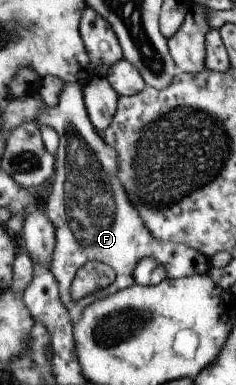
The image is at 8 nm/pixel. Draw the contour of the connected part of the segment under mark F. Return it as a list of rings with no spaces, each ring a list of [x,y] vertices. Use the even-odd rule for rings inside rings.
[[[63,82],[63,87],[61,87],[59,97],[57,97],[57,105],[49,109],[49,107],[43,104],[43,107],[39,109],[39,115],[37,115],[35,121],[39,126],[48,125],[51,129],[54,129],[58,137],[58,146],[56,153],[53,155],[53,181],[51,181],[51,192],[45,201],[44,214],[55,230],[55,245],[51,253],[48,270],[53,276],[55,283],[57,283],[59,301],[61,301],[61,305],[65,306],[71,324],[79,319],[79,315],[81,315],[81,311],[85,309],[86,304],[91,305],[93,301],[97,301],[97,298],[113,295],[113,293],[117,293],[117,291],[133,285],[133,267],[135,267],[137,261],[143,259],[143,257],[155,259],[155,261],[165,269],[167,278],[182,278],[193,274],[205,274],[210,265],[209,259],[201,255],[198,251],[195,251],[191,246],[187,247],[187,245],[183,244],[157,241],[157,239],[147,231],[147,228],[143,225],[143,221],[141,221],[141,217],[139,217],[139,213],[137,213],[135,209],[131,207],[131,203],[127,201],[125,189],[119,185],[119,181],[117,181],[117,177],[115,177],[115,167],[117,167],[117,163],[115,163],[115,161],[117,161],[117,159],[115,159],[115,155],[117,155],[115,149],[109,147],[109,145],[102,140],[100,133],[93,129],[87,117],[81,86],[82,84],[80,83]],[[90,261],[103,262],[109,265],[114,271],[115,279],[113,283],[105,287],[105,289],[97,289],[97,291],[89,293],[87,297],[84,297],[84,301],[71,301],[71,297],[69,297],[69,287],[76,269],[79,269],[81,265],[85,265],[85,263]]]

